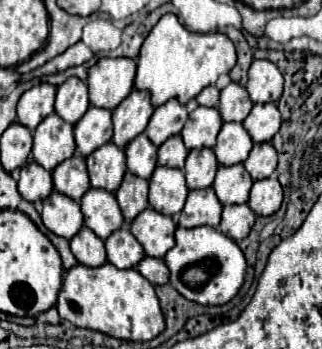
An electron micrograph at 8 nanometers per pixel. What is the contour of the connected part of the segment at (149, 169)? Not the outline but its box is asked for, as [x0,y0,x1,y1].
[125,133,157,179]

